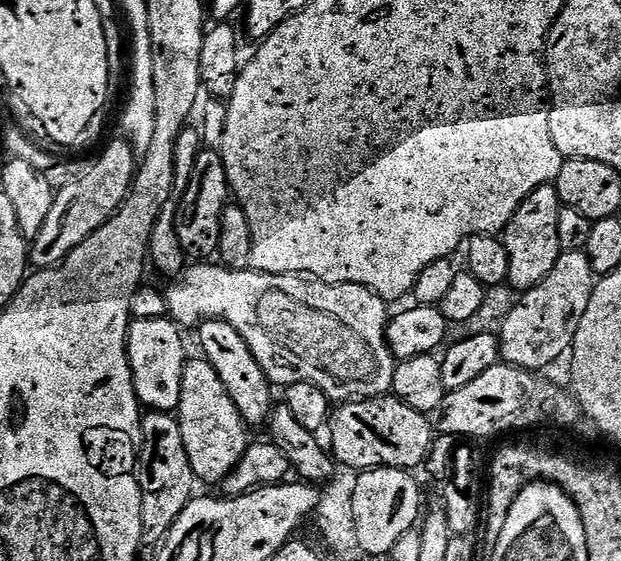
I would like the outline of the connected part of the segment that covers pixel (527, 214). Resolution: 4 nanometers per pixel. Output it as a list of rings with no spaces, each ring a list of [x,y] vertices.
[[[549,185],[530,193],[523,207],[516,211],[516,218],[503,232],[502,242],[510,257],[508,283],[523,293],[538,286],[547,277],[562,252],[560,246],[560,211],[562,204],[555,186]]]

